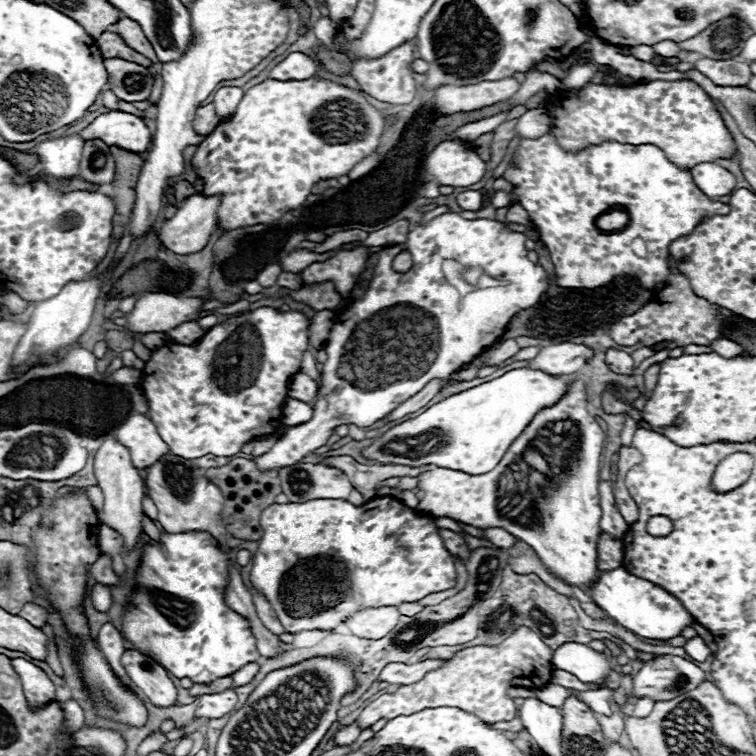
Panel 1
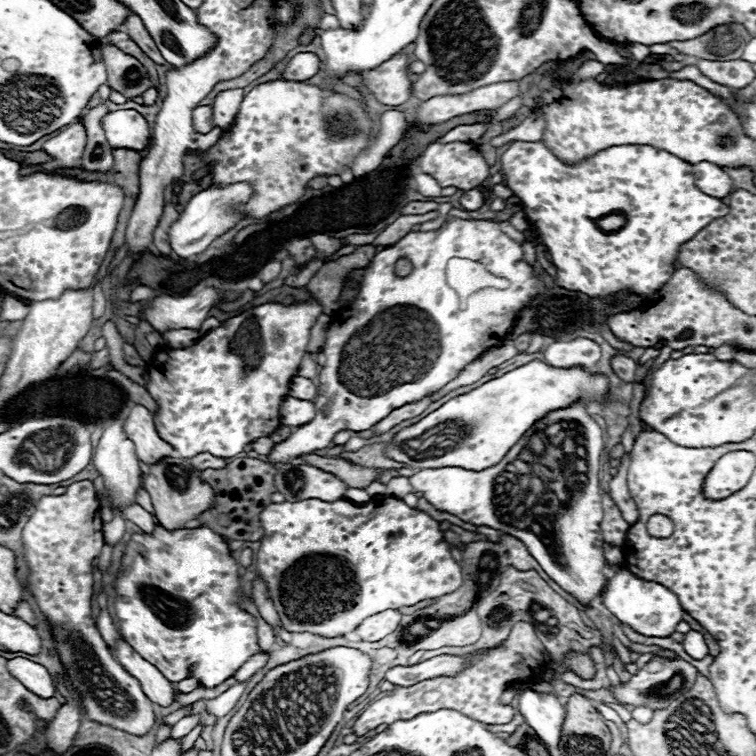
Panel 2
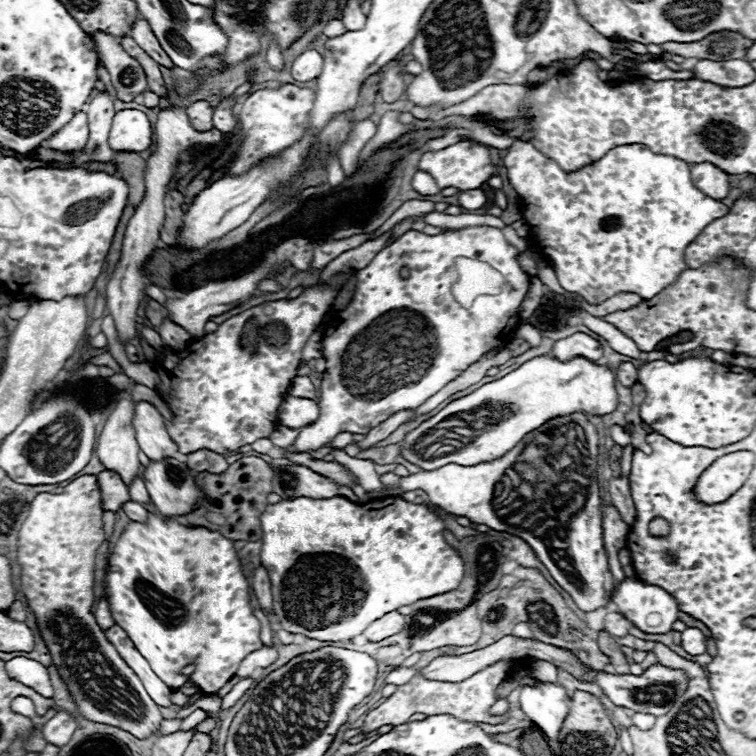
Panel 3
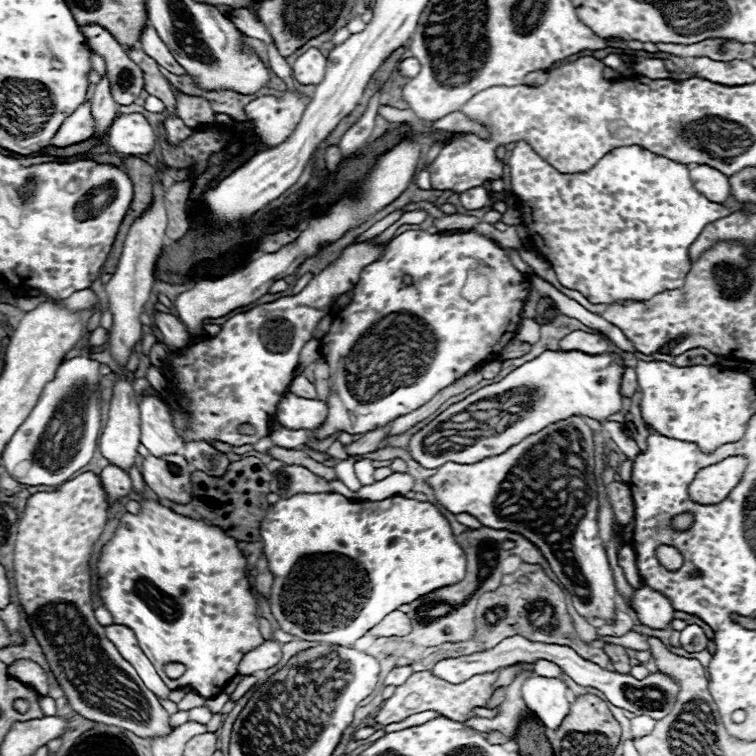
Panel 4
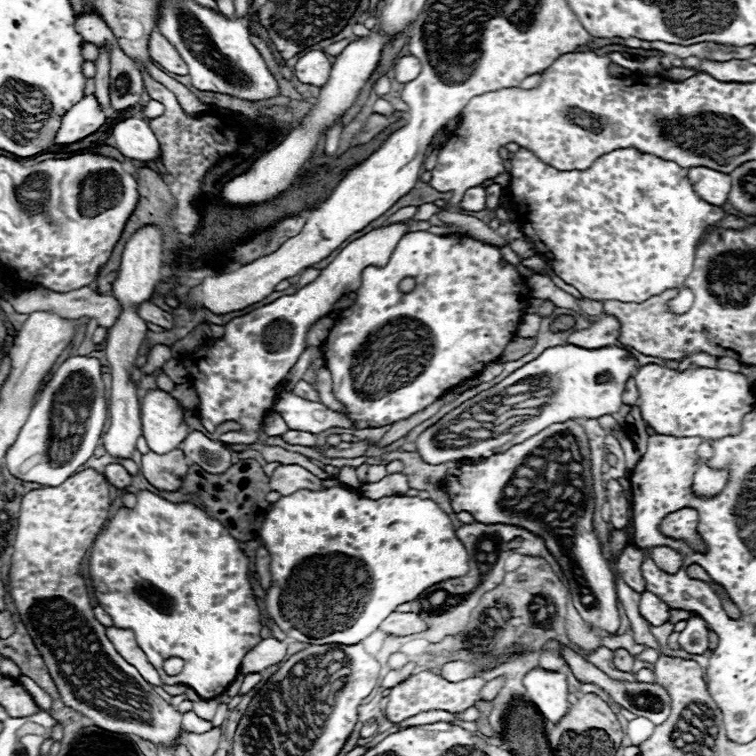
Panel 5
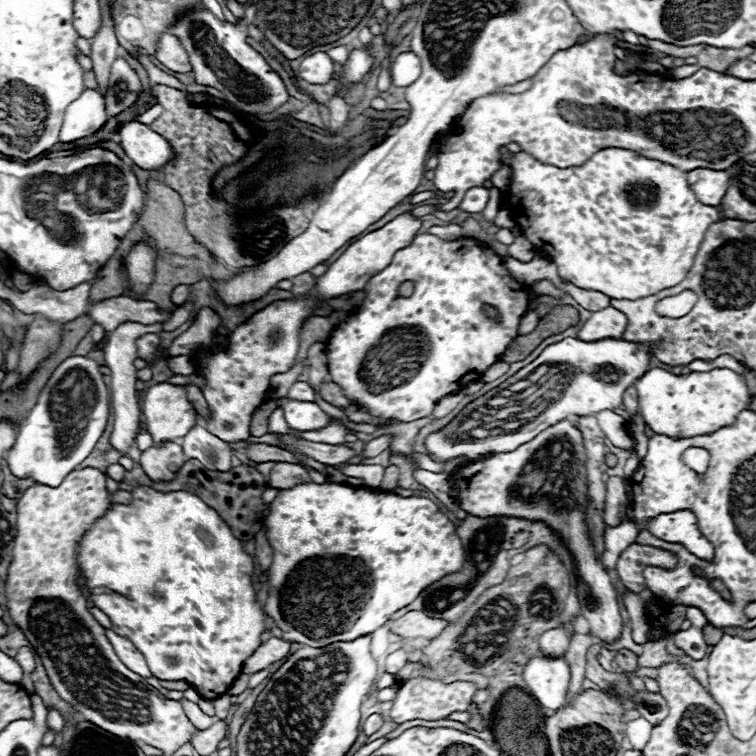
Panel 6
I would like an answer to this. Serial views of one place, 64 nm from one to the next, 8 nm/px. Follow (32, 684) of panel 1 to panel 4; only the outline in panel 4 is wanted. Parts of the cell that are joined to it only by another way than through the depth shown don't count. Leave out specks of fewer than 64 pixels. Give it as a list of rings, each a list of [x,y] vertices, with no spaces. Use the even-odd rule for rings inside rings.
[[[16,660],[8,664],[8,674],[22,684],[34,686],[42,696],[48,696],[48,674],[32,660]]]

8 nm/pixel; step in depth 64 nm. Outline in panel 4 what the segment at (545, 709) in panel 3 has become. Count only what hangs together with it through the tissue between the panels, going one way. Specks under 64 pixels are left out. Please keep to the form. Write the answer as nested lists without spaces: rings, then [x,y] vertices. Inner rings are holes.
[[[536,674],[522,686],[522,698],[528,712],[550,730],[556,730],[570,710],[566,692],[568,686],[560,678],[542,678]]]

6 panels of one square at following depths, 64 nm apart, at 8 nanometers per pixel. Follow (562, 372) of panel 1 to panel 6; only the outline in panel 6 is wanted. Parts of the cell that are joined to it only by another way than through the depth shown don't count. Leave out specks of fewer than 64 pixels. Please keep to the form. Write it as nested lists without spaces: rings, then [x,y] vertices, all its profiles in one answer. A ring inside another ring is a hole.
[[[614,308],[594,312],[588,322],[578,330],[576,338],[584,342],[598,342],[604,338],[620,338],[626,328],[626,316]]]

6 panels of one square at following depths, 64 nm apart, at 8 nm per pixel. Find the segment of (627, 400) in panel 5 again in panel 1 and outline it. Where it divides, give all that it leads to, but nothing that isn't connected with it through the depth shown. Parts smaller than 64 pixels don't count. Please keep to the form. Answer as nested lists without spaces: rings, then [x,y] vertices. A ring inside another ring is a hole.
[[[616,348],[606,350],[606,362],[618,374],[632,374],[632,370],[634,370],[632,356],[622,352],[622,350],[616,350]]]

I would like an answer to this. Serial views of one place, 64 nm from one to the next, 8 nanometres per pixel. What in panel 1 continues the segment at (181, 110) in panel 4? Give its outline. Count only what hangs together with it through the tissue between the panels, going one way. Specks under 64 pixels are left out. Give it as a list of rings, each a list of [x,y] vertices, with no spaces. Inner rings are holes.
[[[206,104],[206,106],[200,106],[200,112],[196,112],[194,116],[194,130],[198,134],[208,134],[216,128],[218,124],[218,116],[216,116],[216,110],[214,110],[214,104]]]

